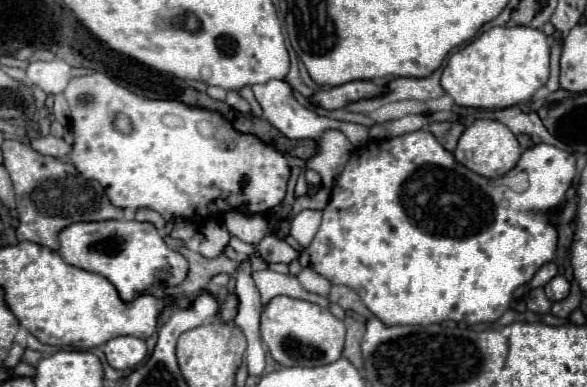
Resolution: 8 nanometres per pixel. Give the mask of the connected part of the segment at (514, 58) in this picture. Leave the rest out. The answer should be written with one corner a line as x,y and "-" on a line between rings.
527,26
491,28
451,54
441,86
461,108
509,108
527,102
549,78
549,46
541,30

